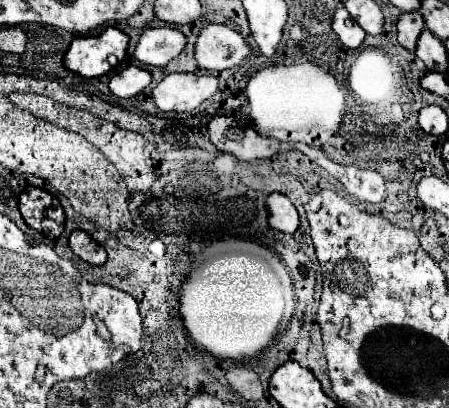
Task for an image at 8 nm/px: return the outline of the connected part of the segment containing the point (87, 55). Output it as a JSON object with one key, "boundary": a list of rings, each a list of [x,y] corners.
{"boundary":[[[107,27],[99,35],[75,37],[63,57],[63,63],[69,71],[79,73],[81,77],[99,77],[111,69],[107,61],[109,55],[115,55],[119,61],[125,59],[127,43],[129,37],[123,31]]]}

